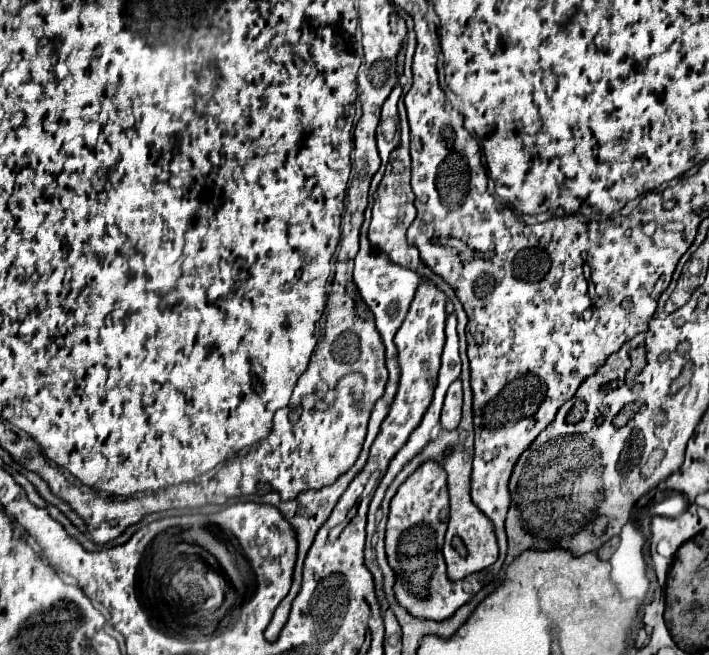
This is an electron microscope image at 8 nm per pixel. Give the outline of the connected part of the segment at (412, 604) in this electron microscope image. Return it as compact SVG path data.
M436 462L422 464L406 482L398 488L390 502L390 514L386 524L386 554L388 564L396 574L394 596L396 602L412 612L414 618L442 622L448 620L460 606L472 600L482 590L484 576L474 574L474 580L462 580L470 592L454 592L454 582L446 576L446 564L442 556L444 534L448 526L448 492L446 472Z

